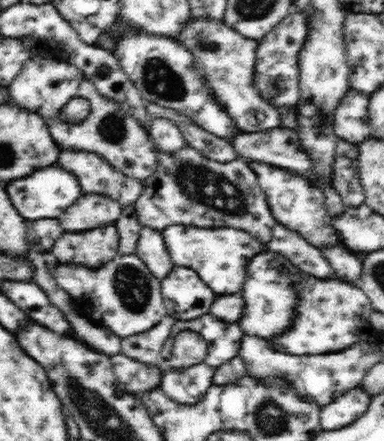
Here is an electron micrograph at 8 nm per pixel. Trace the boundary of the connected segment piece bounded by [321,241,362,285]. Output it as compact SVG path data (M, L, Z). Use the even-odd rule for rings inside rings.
M340 241L336 246L322 248L321 253L328 259L331 267L335 269L335 278L356 285L356 280L361 278L362 258L358 258L358 253L348 249Z

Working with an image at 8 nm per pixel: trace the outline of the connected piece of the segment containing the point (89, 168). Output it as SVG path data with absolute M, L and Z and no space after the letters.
M60 148L56 163L77 176L84 194L109 196L120 206L135 204L144 188L143 181L128 178L92 152Z

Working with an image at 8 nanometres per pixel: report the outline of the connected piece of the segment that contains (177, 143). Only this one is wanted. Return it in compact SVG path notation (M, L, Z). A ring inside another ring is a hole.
M154 117L148 121L147 131L151 135L151 141L158 150L174 155L176 151L188 146L183 137L182 130L175 122L166 118Z

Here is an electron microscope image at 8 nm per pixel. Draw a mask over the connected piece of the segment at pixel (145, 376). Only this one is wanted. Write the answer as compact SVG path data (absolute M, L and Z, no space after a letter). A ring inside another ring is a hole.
M122 353L111 356L111 366L116 375L116 385L121 392L139 395L160 388L163 372L159 366L126 358Z

